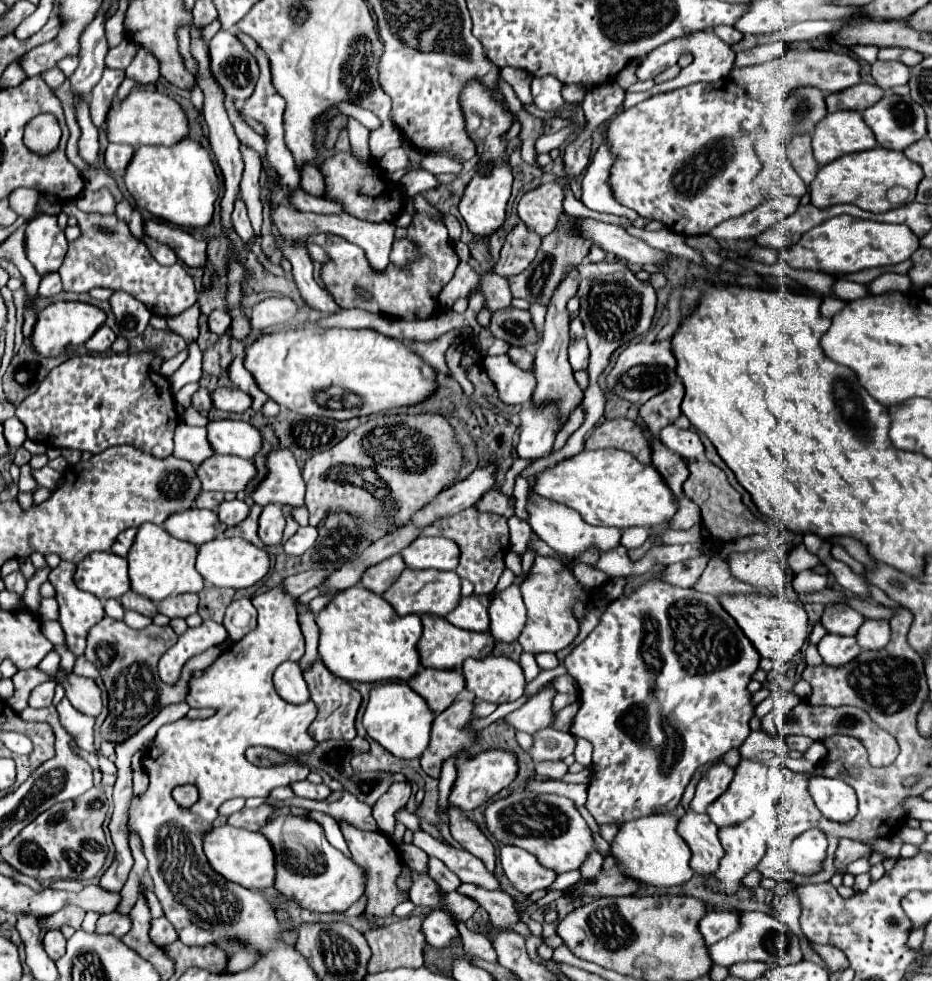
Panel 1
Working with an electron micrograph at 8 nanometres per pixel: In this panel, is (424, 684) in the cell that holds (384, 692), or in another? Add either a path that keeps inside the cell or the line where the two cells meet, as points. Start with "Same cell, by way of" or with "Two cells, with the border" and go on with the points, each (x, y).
Two cells, with the border (407, 682), (407, 685), (415, 693), (418, 693), (425, 699), (436, 716)

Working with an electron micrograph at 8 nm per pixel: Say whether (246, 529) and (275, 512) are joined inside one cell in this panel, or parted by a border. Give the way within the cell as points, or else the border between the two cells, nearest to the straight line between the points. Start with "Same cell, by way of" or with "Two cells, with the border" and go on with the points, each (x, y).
Two cells, with the border (262, 506), (262, 513), (258, 520), (258, 534), (261, 538), (261, 541), (265, 544), (265, 548)

